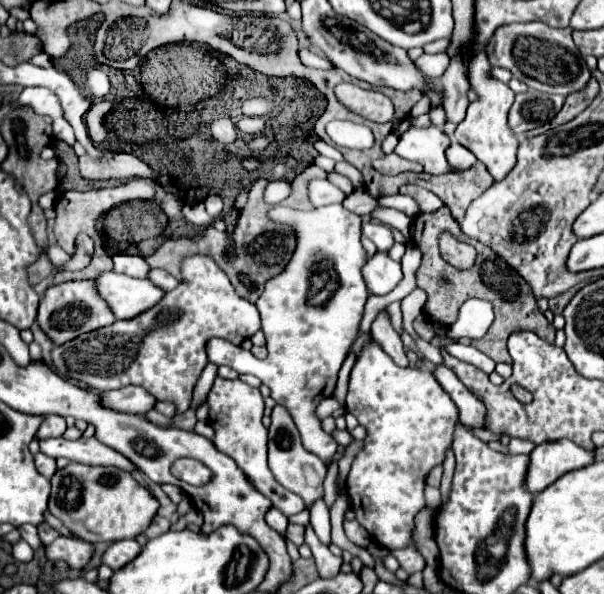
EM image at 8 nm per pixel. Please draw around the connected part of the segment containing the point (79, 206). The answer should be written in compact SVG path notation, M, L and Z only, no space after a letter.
M132 178L128 180L128 184L124 186L118 186L118 188L104 188L104 190L90 190L90 192L76 192L76 190L70 190L70 192L64 192L56 204L56 226L54 226L54 234L58 238L58 244L68 252L72 254L74 252L74 240L80 232L86 232L94 242L96 242L96 252L94 252L94 258L90 262L88 268L84 270L78 270L78 272L60 272L58 274L58 282L68 282L68 280L86 280L86 278L96 278L100 276L100 272L110 272L112 270L112 260L110 256L104 252L104 238L102 238L102 232L96 228L98 220L114 206L126 202L126 200L152 200L154 198L154 186L152 182L148 180L142 180L142 178Z

